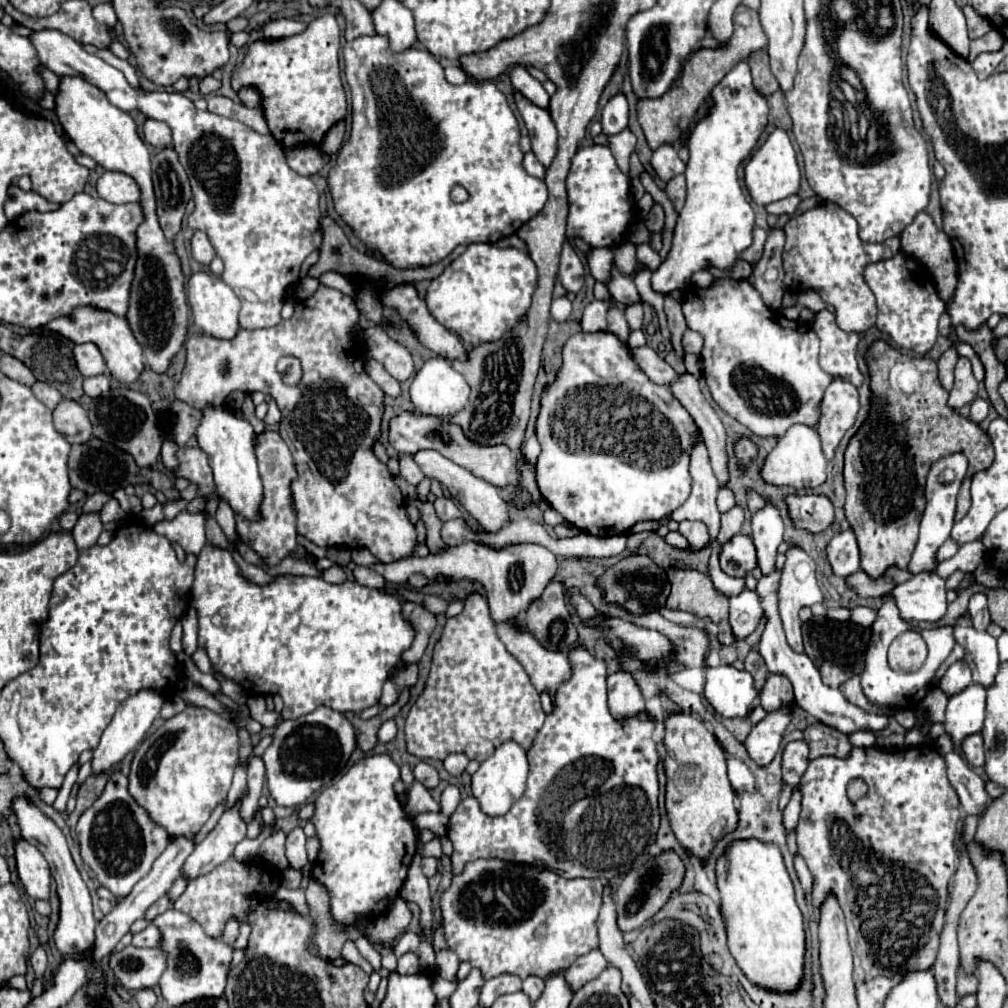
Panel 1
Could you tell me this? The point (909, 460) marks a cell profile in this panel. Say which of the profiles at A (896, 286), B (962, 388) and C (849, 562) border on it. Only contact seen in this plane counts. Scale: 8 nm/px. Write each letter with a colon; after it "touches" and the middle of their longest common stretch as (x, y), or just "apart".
A: touches (895, 346)
B: touches (948, 404)
C: touches (857, 546)

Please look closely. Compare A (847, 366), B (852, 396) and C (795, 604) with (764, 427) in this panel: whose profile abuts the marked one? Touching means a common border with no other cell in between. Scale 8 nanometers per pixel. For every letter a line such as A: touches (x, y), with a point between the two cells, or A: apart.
A: touches (819, 353)
B: touches (821, 401)
C: apart

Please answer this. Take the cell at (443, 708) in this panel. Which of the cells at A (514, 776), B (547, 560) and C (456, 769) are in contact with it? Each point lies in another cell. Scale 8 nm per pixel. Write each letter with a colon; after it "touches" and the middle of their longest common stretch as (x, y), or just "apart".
A: touches (503, 743)
B: touches (489, 608)
C: touches (456, 752)

